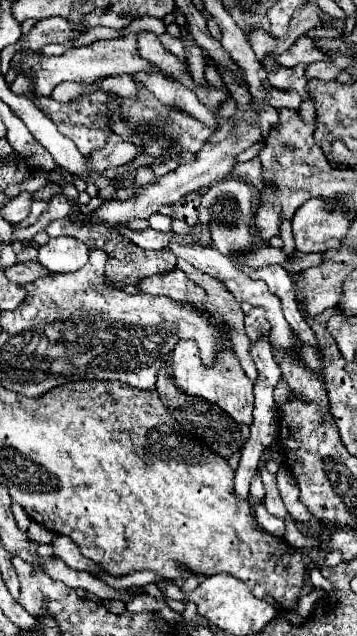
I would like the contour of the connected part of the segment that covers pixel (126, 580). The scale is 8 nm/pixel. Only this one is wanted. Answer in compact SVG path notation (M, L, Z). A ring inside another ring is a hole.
M135 571L135 573L129 573L129 575L123 575L123 577L113 577L113 575L97 575L101 577L105 583L113 585L113 587L145 587L149 583L157 583L159 581L159 575L153 573L153 571Z

